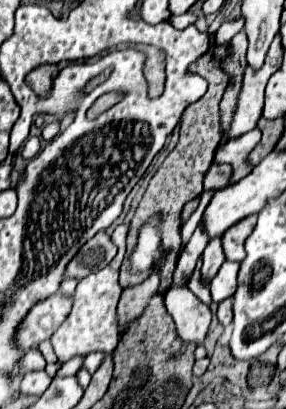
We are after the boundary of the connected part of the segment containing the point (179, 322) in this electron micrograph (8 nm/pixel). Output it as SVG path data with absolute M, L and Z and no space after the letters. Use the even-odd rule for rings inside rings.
M170 288L164 296L166 310L176 322L176 332L182 342L196 342L204 344L210 322L212 322L212 310L208 304L204 304L196 294L192 294L188 288Z

